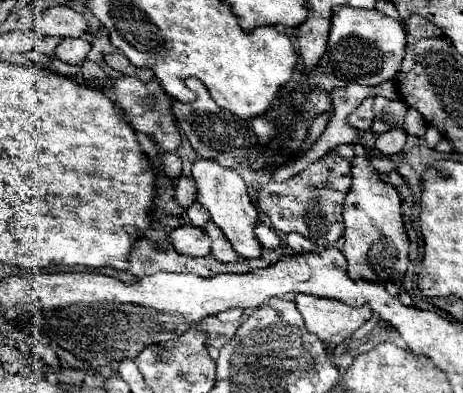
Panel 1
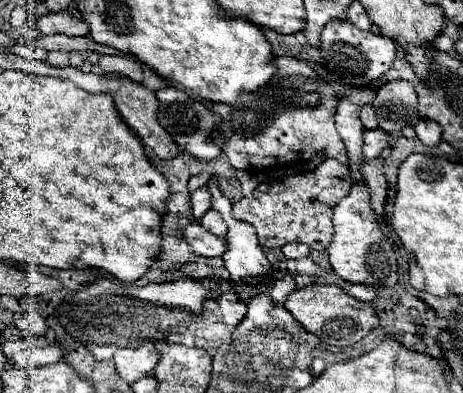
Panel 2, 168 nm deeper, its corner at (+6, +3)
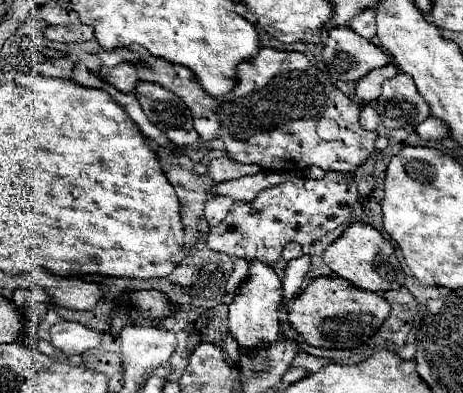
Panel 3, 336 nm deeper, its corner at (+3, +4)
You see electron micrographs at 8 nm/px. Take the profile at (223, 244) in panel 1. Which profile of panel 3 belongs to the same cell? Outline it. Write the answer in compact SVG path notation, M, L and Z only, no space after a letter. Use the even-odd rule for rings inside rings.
M211 195L209 201L205 203L205 219L211 227L219 225L221 219L225 219L225 215L231 211L233 207L233 199L231 197L221 197L221 195Z

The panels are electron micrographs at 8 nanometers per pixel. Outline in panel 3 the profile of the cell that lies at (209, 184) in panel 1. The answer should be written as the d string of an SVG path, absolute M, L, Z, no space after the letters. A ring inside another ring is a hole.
M249 261L249 275L241 283L241 291L235 295L233 303L229 305L229 325L227 325L239 349L247 351L247 355L255 355L257 349L273 345L279 339L277 317L281 301L283 301L283 289L277 273L261 261Z

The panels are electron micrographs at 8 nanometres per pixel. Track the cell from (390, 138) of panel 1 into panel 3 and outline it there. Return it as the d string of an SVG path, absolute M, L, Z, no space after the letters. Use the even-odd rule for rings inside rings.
M131 45L131 47L115 49L115 51L111 51L111 53L107 53L107 51L101 49L97 55L99 55L99 59L101 59L107 67L115 67L115 65L119 65L119 63L129 61L129 63L137 65L137 71L139 71L139 79L141 79L141 81L151 81L151 83L163 85L165 89L177 93L177 95L183 99L183 103L191 109L191 115L193 115L193 127L197 129L199 137L205 139L205 141L215 141L215 139L223 141L223 143L225 143L225 151L227 151L235 161L239 161L239 163L257 163L257 165L261 165L265 171L281 171L281 173L287 171L287 167L291 167L291 169L305 169L305 167L311 167L311 165L317 165L317 167L321 167L321 169L325 169L325 171L349 171L349 173L355 173L355 169L357 169L357 167L359 167L359 165L361 165L361 163L363 163L363 161L365 161L365 159L375 151L375 139L377 139L377 133L373 133L373 131L365 131L365 129L359 127L359 105L353 103L347 95L343 95L343 93L341 93L341 91L331 83L331 77L329 77L325 71L317 69L315 65L311 65L309 59L307 59L303 53L289 53L289 51L277 51L277 49L261 47L259 53L257 53L253 59L243 61L241 65L237 65L235 87L233 87L233 91L229 91L229 93L223 95L223 97L209 97L209 93L205 93L205 91L201 89L201 85L199 85L199 81L197 81L197 77L193 75L191 69L185 69L185 65L175 65L175 63L169 63L169 61L165 61L165 59L153 57L153 55L151 55L145 47L141 47L141 45Z

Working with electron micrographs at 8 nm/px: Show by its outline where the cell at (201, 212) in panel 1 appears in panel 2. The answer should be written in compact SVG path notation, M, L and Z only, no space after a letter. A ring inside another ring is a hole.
M200 188L196 190L192 196L192 212L194 212L194 218L202 218L202 214L206 214L210 210L210 194L206 192L206 188Z

